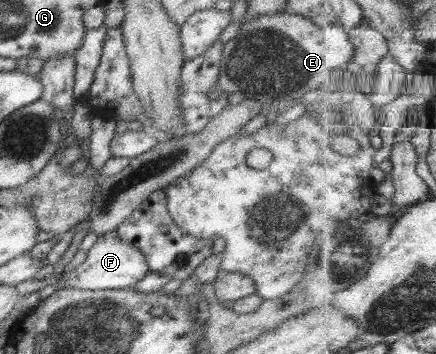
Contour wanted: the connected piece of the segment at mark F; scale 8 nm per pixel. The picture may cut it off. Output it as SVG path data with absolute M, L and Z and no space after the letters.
M117 231L104 232L98 235L86 252L86 258L72 271L60 274L58 283L38 290L40 302L53 291L63 288L81 290L129 289L135 287L149 273L143 253L130 242L122 241Z

